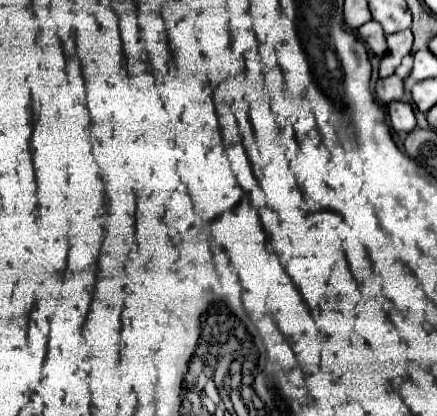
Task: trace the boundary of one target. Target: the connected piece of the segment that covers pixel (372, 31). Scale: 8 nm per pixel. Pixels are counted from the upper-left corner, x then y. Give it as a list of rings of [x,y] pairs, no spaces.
[[[369,21],[365,23],[363,27],[357,29],[361,39],[373,49],[375,55],[383,55],[387,51],[387,43],[385,43],[385,33],[383,33],[383,27],[377,23],[377,21]]]

